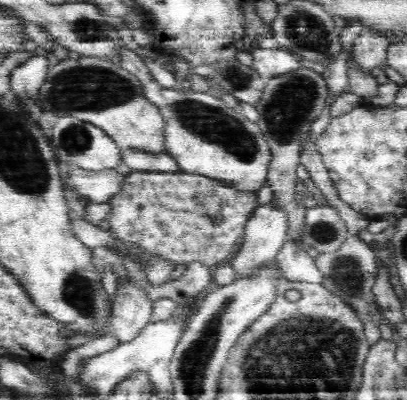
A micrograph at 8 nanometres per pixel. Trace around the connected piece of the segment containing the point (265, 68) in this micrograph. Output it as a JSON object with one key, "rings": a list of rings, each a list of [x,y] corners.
{"rings":[[[286,48],[258,49],[254,51],[253,67],[264,78],[286,75],[311,66]]]}

